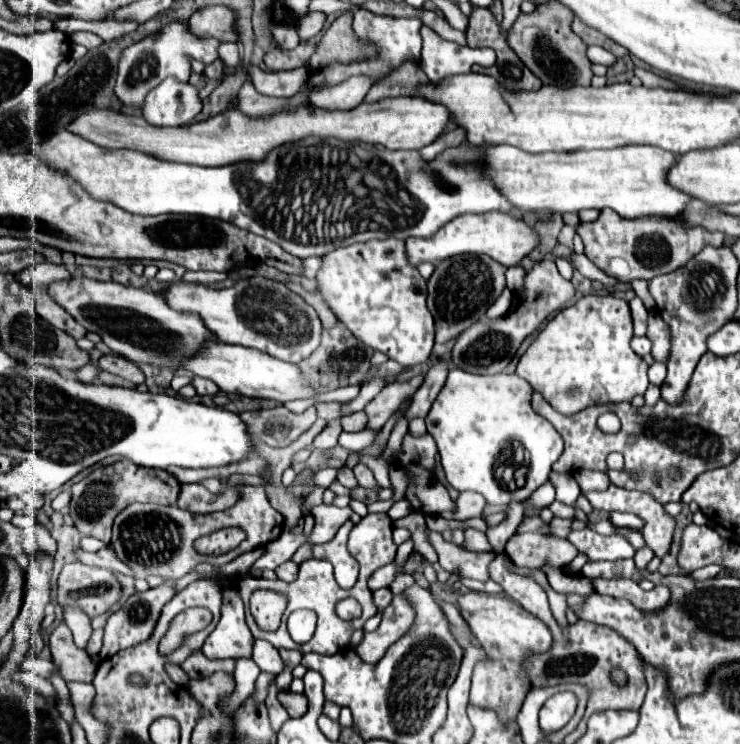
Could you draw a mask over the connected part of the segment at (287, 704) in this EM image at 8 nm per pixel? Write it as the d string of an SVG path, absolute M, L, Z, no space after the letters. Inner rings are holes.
M278 692L280 704L286 708L290 718L302 718L308 710L308 700L304 694L294 694L294 692Z

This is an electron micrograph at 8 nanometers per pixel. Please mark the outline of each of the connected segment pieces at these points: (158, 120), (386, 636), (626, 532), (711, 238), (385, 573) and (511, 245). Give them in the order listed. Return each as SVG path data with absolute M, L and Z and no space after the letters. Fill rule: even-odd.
M166 78L158 88L152 88L140 108L144 120L152 126L184 126L190 124L200 110L202 100L198 90L174 78Z
M402 594L394 596L390 606L382 614L382 622L374 632L366 632L364 640L356 648L364 662L378 662L390 644L402 637L414 623L415 612Z
M618 528L618 532L622 534L622 536L626 536L628 540L630 540L630 544L638 550L638 548L644 548L646 546L646 542L644 542L644 538L640 536L640 532L636 532L636 530L630 530L630 528Z
M604 208L594 222L582 222L578 226L578 234L584 242L584 254L606 274L611 274L620 282L631 283L636 278L652 280L660 274L670 274L684 266L692 256L696 256L706 244L722 246L722 232L706 232L704 228L686 230L678 220L666 218L642 218L642 220L626 220L610 208Z
M388 564L386 568L380 568L378 572L374 572L374 576L370 576L370 580L368 580L368 588L374 592L374 590L378 590L378 588L386 588L386 586L390 586L390 582L392 582L394 576L396 576L396 572L398 572L396 564Z
M486 212L486 214L456 216L430 238L408 238L406 252L412 264L416 266L424 260L438 264L440 260L450 258L454 254L488 254L504 266L514 266L524 256L528 256L538 244L540 244L540 238L536 230L524 220L518 220L512 214L504 214L504 212Z

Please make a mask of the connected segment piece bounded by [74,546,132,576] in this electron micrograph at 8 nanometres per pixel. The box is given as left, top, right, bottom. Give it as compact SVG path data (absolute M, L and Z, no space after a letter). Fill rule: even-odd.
M110 546L98 550L98 552L84 552L82 548L74 548L74 556L78 562L82 562L86 566L104 566L112 572L122 572L122 574L132 576L132 570L118 560L118 556L114 554L114 550Z

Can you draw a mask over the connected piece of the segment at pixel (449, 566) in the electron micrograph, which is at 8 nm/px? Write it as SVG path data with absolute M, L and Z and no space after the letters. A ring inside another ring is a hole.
M428 530L428 542L434 546L440 558L440 566L444 570L460 572L462 578L474 578L474 580L488 580L488 564L494 560L494 554L482 554L482 552L468 552L460 546L454 546L452 542L446 542L442 534Z

